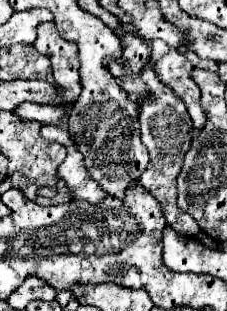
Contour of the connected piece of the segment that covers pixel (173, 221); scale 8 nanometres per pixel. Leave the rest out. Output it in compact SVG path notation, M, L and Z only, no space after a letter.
M144 68L142 80L150 86L154 100L144 102L142 108L140 108L142 142L150 152L150 164L142 172L140 182L160 202L160 206L164 210L164 216L166 216L166 222L178 234L196 236L196 220L190 214L186 214L182 208L178 208L178 204L176 204L176 178L180 174L184 154L186 154L186 150L190 148L190 142L192 142L192 122L190 122L188 110L186 110L182 98L178 98L172 90L168 90L166 84L158 82L158 76L154 74L154 70Z

